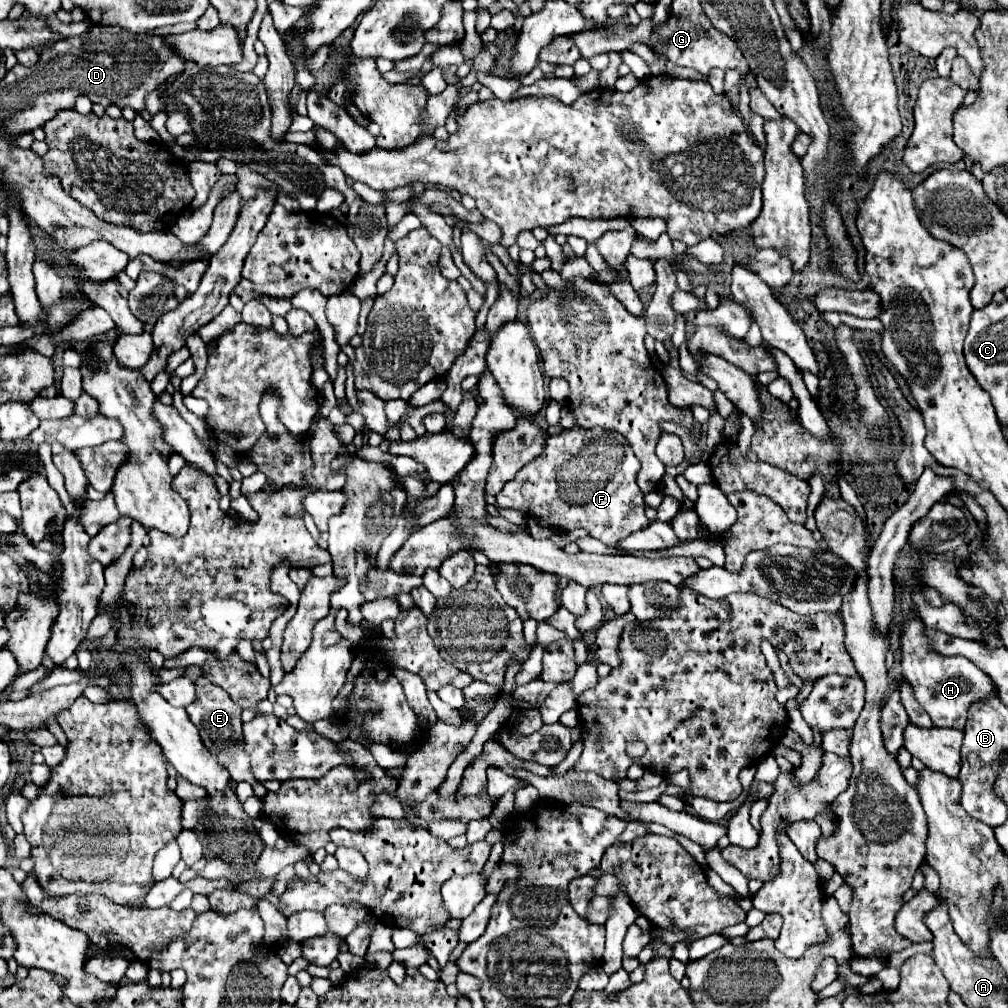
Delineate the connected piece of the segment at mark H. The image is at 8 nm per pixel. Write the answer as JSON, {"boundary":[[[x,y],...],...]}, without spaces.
{"boundary":[[[905,616],[903,620],[903,676],[911,684],[915,692],[915,700],[923,704],[925,712],[931,716],[933,724],[939,728],[965,728],[967,720],[967,710],[971,704],[983,700],[983,696],[991,696],[991,692],[997,692],[993,680],[981,672],[975,664],[971,664],[963,656],[939,656],[931,652],[927,646],[927,638],[923,636],[923,622],[921,620],[911,620]]]}

